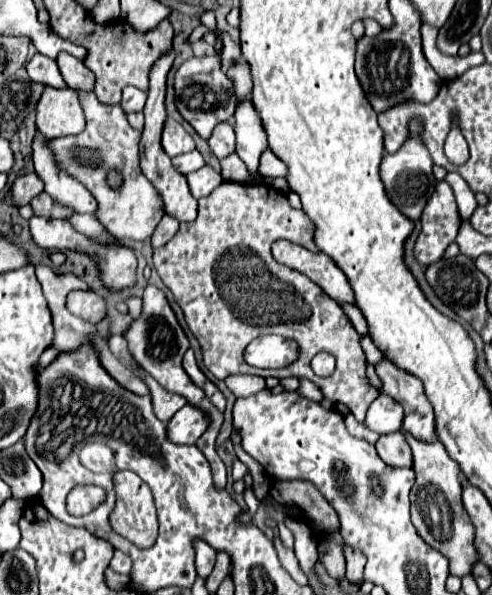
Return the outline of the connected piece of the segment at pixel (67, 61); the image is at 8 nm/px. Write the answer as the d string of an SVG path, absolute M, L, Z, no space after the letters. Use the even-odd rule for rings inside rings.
M59 55L57 65L61 69L61 75L67 83L67 87L77 89L77 91L93 91L95 87L95 75L83 65L83 61L75 59L73 55Z

